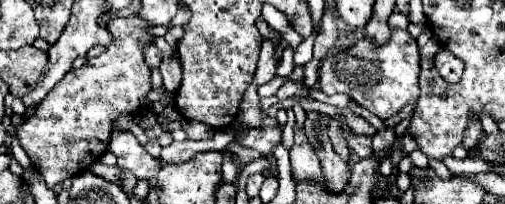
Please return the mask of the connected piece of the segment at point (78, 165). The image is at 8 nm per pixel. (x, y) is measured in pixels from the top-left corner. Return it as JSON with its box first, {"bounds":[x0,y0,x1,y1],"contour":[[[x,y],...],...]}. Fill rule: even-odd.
{"bounds":[18,16,154,188],"contour":[[[112,16],[106,22],[106,30],[116,38],[97,57],[89,58],[82,67],[72,69],[54,86],[46,100],[38,104],[36,112],[18,126],[18,140],[30,160],[38,160],[38,172],[44,176],[48,188],[54,188],[66,178],[74,178],[90,164],[98,162],[108,148],[112,124],[120,114],[142,114],[148,110],[150,68],[144,60],[144,48],[154,42],[148,34],[152,24],[144,18]],[[56,110],[66,120],[56,120]]]}

